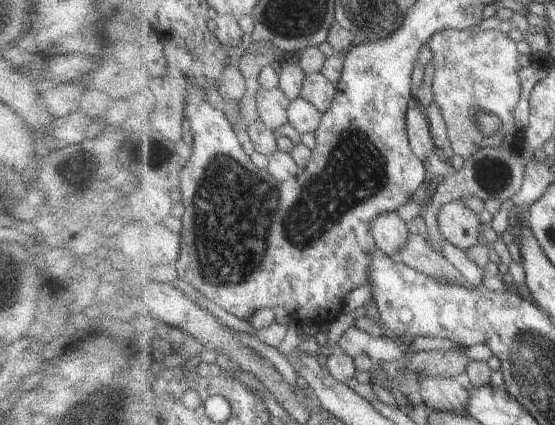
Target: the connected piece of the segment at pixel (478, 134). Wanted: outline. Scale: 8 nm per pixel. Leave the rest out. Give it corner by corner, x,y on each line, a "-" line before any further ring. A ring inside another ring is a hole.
446,28
440,30
429,42
428,46
433,51
434,78
432,91
434,102
440,108
442,116
447,123
449,140
452,143
455,154
462,157
470,157
477,154
478,150
489,147
497,148
506,144
506,138
520,135
518,124
514,114
522,98
522,78
520,77
520,50
515,40
511,39
506,32
500,29
483,31
468,29
-
488,111
495,113
503,122
504,126
492,136
486,136
476,122
476,112

